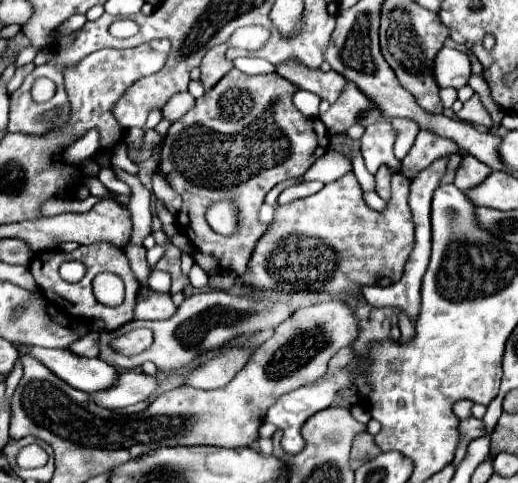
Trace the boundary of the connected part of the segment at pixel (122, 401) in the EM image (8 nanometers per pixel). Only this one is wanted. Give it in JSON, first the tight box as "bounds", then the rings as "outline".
{"bounds":[90,371,158,409],"outline":[[[122,371],[110,389],[96,391],[90,399],[102,409],[122,409],[144,401],[158,387],[158,377],[146,377],[138,371]]]}

